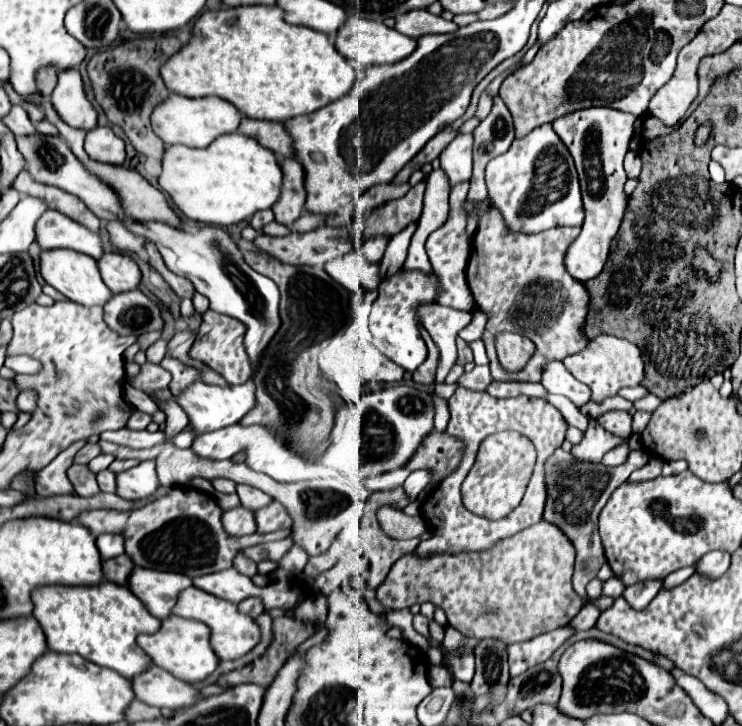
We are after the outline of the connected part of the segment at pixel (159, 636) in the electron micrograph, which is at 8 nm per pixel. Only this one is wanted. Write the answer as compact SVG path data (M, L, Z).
M170 615L166 621L162 621L162 627L154 635L138 635L138 645L150 655L154 665L170 671L178 679L184 679L188 683L200 683L206 677L210 677L218 665L220 659L214 653L210 645L210 629L200 621L190 621L184 617Z

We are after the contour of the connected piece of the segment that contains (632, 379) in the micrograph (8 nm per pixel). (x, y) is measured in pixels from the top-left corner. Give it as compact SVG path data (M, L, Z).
M600 333L596 339L588 343L584 351L568 355L564 359L564 365L578 381L586 383L592 389L592 401L596 403L602 403L604 399L618 395L622 387L636 387L644 381L644 361L640 349L630 341L618 339L608 333Z

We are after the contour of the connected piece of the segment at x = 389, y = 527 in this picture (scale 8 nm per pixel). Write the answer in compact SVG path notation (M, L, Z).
M392 507L378 509L378 523L392 539L412 539L426 531L420 517L410 517L404 511L396 511Z

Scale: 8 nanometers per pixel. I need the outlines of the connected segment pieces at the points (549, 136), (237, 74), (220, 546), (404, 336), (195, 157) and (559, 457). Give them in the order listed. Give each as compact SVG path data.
M540 125L526 137L514 139L506 153L490 159L486 185L510 231L540 233L552 227L580 227L584 223L584 203L574 159L552 125Z
M256 5L206 11L196 21L190 43L184 45L172 59L168 59L168 65L164 65L162 79L172 93L192 99L216 95L236 105L238 111L250 119L282 123L298 115L312 113L344 97L354 87L354 83L362 79L362 67L340 55L324 33L318 33L310 27L286 23L284 9L280 11L278 5Z
M174 487L168 495L158 497L146 503L140 509L132 511L116 511L116 509L90 509L82 511L76 521L90 529L94 537L102 533L120 533L126 539L126 545L132 549L132 561L138 567L158 569L158 571L176 571L188 577L200 577L208 573L216 573L232 567L232 559L240 549L260 545L266 541L284 539L290 531L276 531L268 535L248 535L248 537L232 537L222 527L222 509L208 495L200 493L192 487Z
M400 269L392 277L384 279L378 287L378 299L374 301L370 315L370 333L374 337L374 345L406 371L414 371L428 357L426 341L420 335L418 307L438 303L436 301L438 295L440 295L440 277L434 271L424 273Z
M228 133L212 147L192 149L184 145L166 147L160 187L174 199L178 209L200 223L228 227L248 221L254 213L272 209L282 193L282 167L278 155L242 133Z
M644 449L632 451L626 459L626 463L618 467L604 467L602 463L576 463L570 453L556 451L552 459L548 459L546 467L546 479L548 479L548 503L544 509L544 519L550 523L556 523L574 543L576 547L576 573L574 573L574 591L580 595L584 603L588 603L586 585L590 579L596 577L598 569L606 563L604 547L598 535L598 515L606 501L610 499L612 491L618 489L632 471L644 467L648 463L648 455Z

